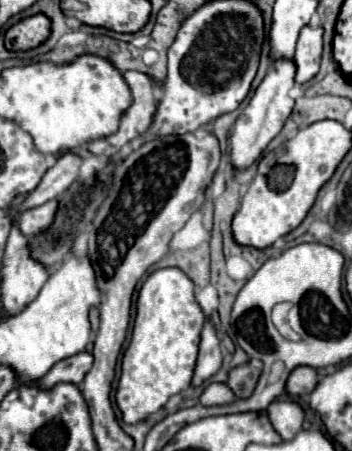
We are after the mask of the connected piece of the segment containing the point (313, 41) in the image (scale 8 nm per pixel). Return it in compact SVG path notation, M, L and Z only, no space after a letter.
M304 28L298 38L294 64L296 64L296 84L310 82L318 68L320 68L320 54L322 54L322 28Z

